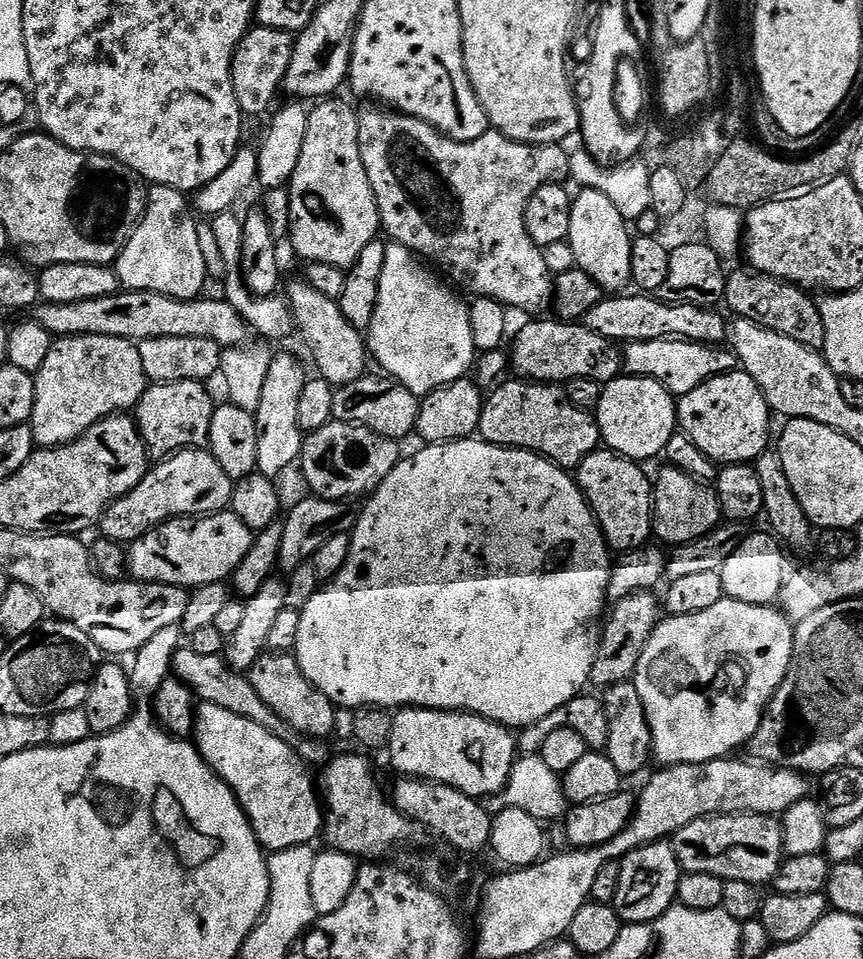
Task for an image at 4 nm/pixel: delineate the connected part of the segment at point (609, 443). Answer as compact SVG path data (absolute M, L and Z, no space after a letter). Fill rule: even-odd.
M621 374L600 389L600 401L595 410L596 425L600 428L600 439L607 451L615 452L617 456L625 456L628 460L645 462L659 457L663 453L666 442L678 431L676 419L677 401L658 382L641 376Z

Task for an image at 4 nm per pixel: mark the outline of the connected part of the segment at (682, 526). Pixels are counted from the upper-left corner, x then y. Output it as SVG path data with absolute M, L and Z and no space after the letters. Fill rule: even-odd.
M667 466L661 468L660 477L655 477L652 485L652 535L664 546L698 542L698 538L702 538L702 534L710 534L710 530L714 530L722 522L716 489L703 484L700 480L690 478L690 474L682 474L682 470L677 468Z

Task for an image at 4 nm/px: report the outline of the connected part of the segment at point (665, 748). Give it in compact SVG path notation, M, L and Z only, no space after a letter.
M724 599L702 614L668 616L657 624L642 658L634 683L652 731L652 755L660 766L705 764L731 757L735 748L743 749L754 738L768 703L792 665L793 621L779 607L747 604Z

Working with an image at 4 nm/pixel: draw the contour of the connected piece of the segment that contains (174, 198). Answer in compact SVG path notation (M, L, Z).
M151 185L146 214L114 265L121 289L166 294L179 300L197 299L203 293L200 291L204 283L210 280L201 247L198 246L197 223L193 205L185 193L170 186Z

